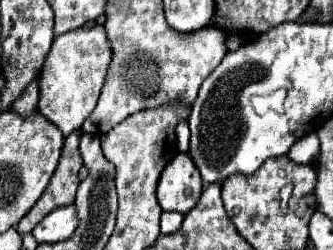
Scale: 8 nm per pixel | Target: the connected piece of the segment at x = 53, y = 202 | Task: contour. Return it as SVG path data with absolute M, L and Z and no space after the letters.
M72 132L64 146L62 146L62 156L60 162L44 190L44 194L40 196L40 202L36 202L36 206L32 206L32 210L20 220L18 224L18 232L30 232L46 214L50 214L52 208L60 208L64 204L72 204L76 190L78 190L78 170L82 168L82 158L80 158L80 150L78 150L78 142L80 142L80 132Z

